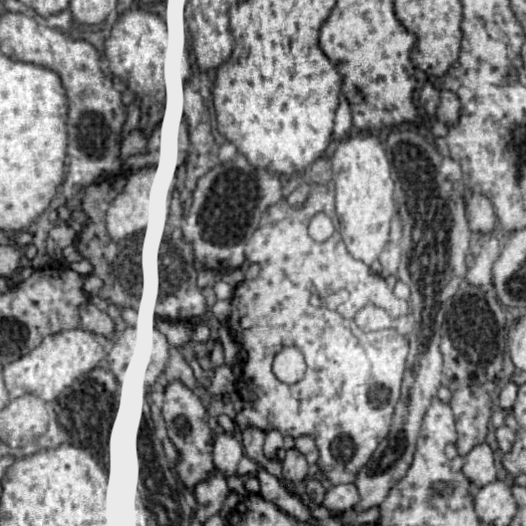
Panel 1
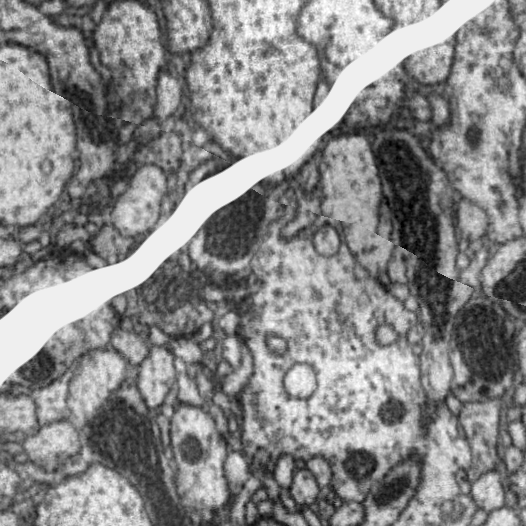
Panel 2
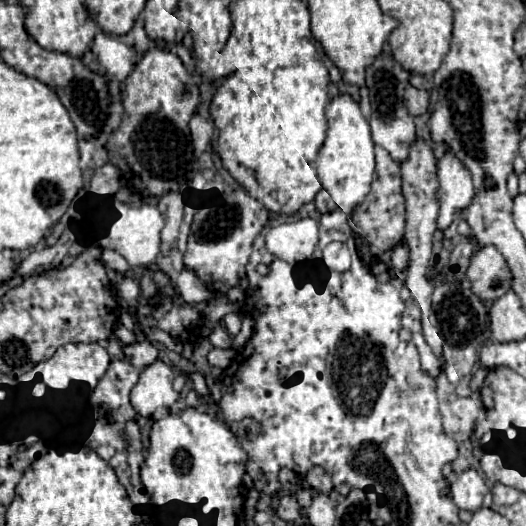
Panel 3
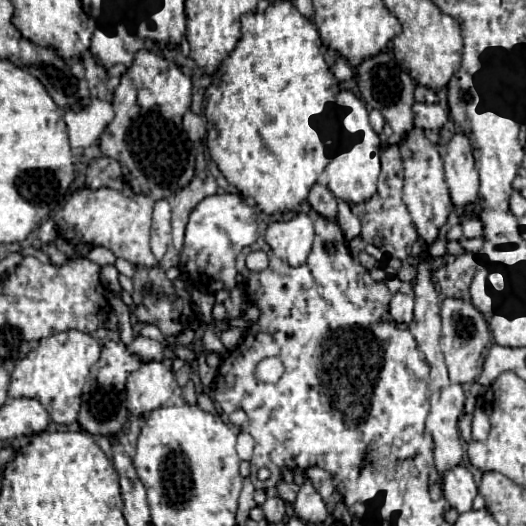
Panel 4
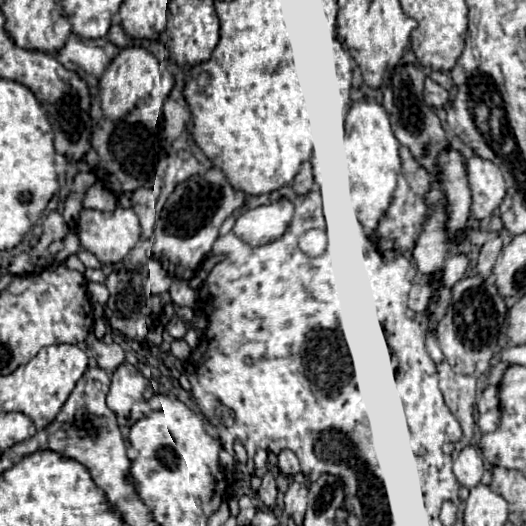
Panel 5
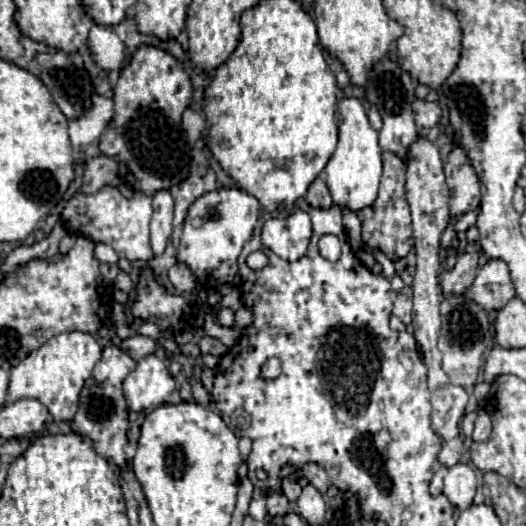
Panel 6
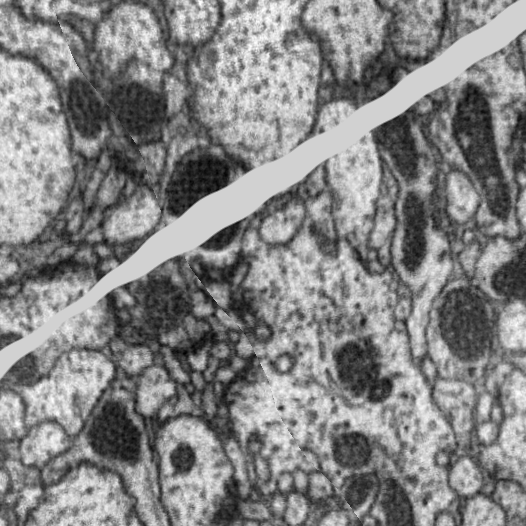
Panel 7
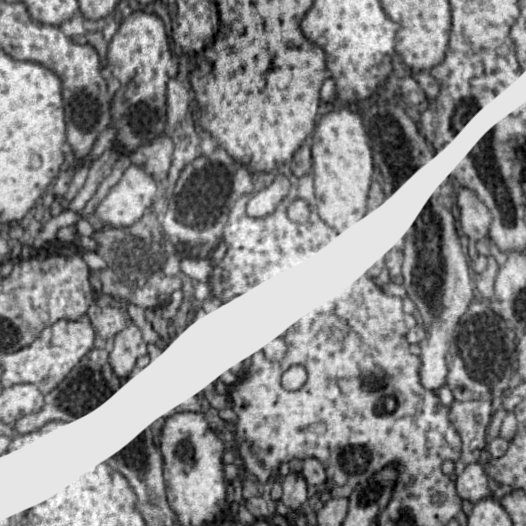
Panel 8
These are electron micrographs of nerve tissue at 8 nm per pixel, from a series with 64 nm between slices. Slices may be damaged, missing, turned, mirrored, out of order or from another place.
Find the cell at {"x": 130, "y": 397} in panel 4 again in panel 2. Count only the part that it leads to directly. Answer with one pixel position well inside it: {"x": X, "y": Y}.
{"x": 156, "y": 376}

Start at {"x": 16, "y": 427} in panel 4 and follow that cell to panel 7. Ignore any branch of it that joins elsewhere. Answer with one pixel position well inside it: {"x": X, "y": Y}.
{"x": 48, "y": 441}

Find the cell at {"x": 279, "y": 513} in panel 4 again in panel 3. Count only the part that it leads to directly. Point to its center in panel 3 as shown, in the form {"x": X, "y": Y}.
{"x": 289, "y": 511}

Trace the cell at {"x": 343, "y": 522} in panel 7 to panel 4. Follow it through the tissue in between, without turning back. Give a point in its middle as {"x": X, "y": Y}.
{"x": 310, "y": 509}

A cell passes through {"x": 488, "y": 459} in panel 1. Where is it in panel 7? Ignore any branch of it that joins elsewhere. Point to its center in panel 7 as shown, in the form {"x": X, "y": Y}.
{"x": 466, "y": 478}

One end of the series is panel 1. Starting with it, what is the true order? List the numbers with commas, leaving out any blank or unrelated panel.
1, 2, 8, 7, 5, 3, 6, 4

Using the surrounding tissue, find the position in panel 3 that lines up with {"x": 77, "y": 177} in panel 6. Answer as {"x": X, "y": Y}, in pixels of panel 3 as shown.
{"x": 85, "y": 186}

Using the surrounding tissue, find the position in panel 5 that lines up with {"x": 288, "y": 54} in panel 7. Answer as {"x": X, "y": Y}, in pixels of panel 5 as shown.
{"x": 283, "y": 73}

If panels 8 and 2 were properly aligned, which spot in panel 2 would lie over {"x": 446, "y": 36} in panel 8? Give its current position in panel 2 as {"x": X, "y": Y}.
{"x": 452, "y": 52}

